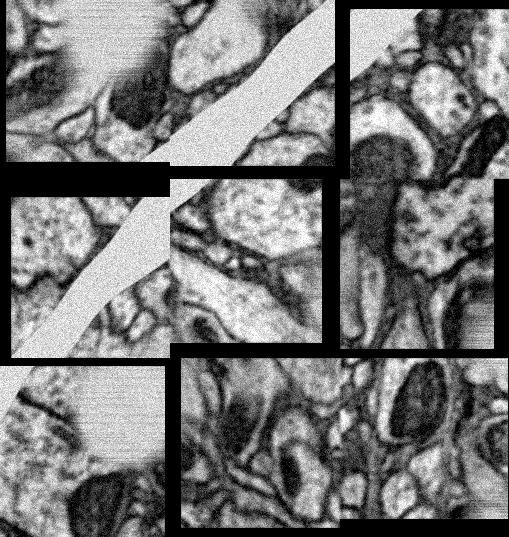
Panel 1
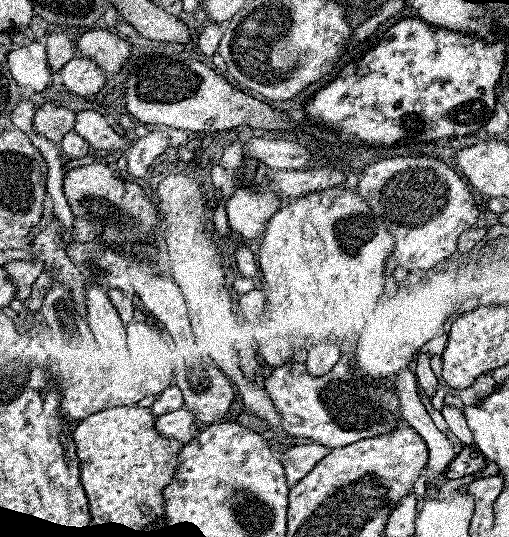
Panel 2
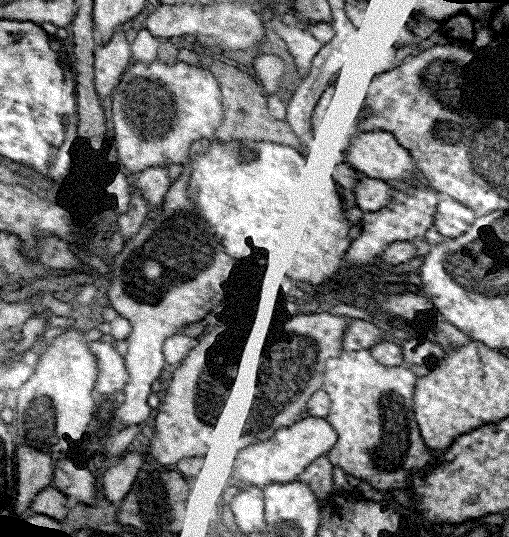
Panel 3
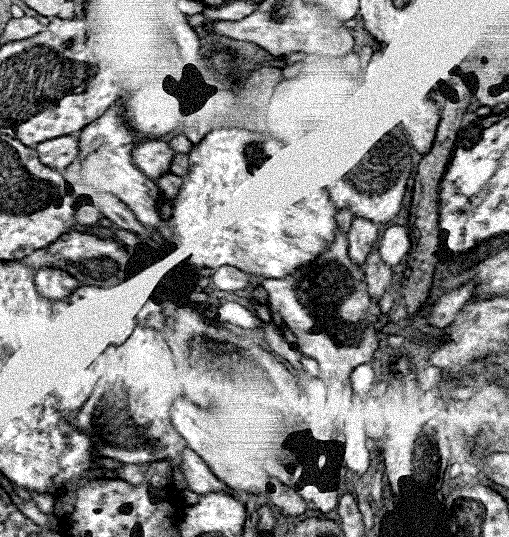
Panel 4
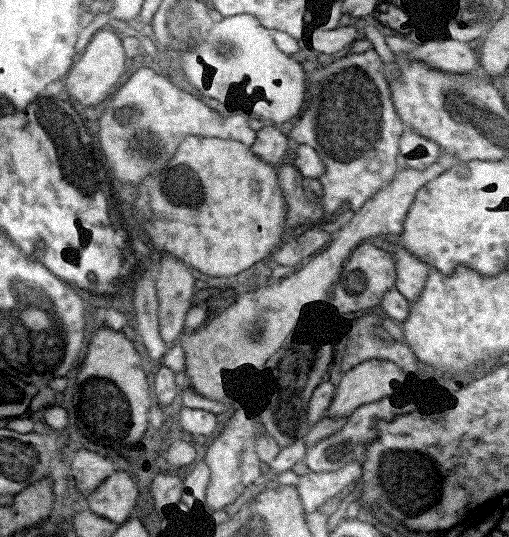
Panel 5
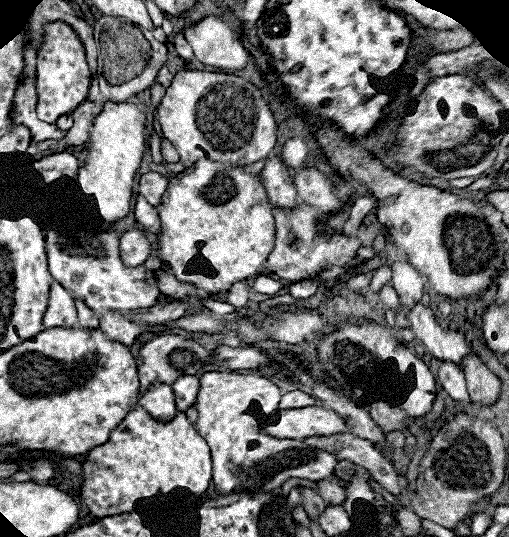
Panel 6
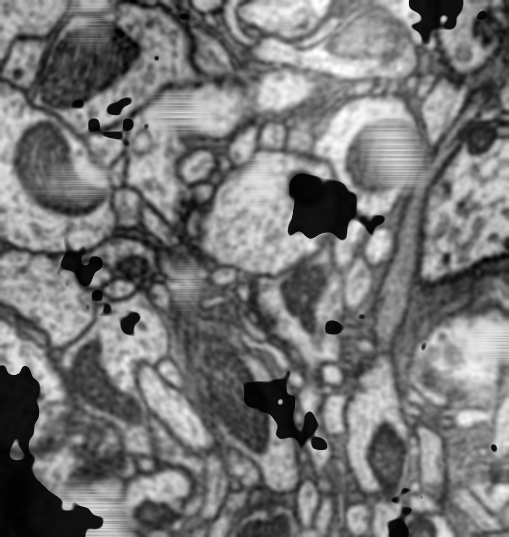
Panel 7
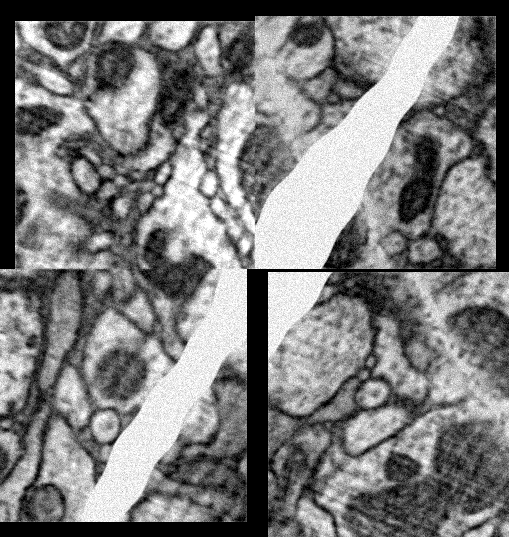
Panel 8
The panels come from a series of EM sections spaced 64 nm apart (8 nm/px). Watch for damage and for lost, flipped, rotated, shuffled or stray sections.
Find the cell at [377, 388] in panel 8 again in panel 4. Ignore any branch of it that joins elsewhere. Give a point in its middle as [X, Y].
[154, 159]

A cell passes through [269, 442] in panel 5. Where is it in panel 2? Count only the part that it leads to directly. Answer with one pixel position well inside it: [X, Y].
[83, 232]

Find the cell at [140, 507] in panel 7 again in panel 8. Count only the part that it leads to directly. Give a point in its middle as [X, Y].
[307, 52]

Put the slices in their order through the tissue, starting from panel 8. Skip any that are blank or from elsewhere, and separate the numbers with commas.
8, 3, 4, 7, 6, 2, 1, 5

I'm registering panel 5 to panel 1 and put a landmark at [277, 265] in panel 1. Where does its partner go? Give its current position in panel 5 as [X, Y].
[232, 280]

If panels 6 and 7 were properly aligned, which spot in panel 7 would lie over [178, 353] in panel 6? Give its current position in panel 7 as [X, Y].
[143, 263]

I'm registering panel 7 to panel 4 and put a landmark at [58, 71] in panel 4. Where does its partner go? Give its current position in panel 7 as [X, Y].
[115, 48]

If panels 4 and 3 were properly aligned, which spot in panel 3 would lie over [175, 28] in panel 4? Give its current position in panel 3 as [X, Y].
[336, 63]

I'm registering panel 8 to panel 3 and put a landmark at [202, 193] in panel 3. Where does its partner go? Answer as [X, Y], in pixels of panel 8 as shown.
[184, 309]

